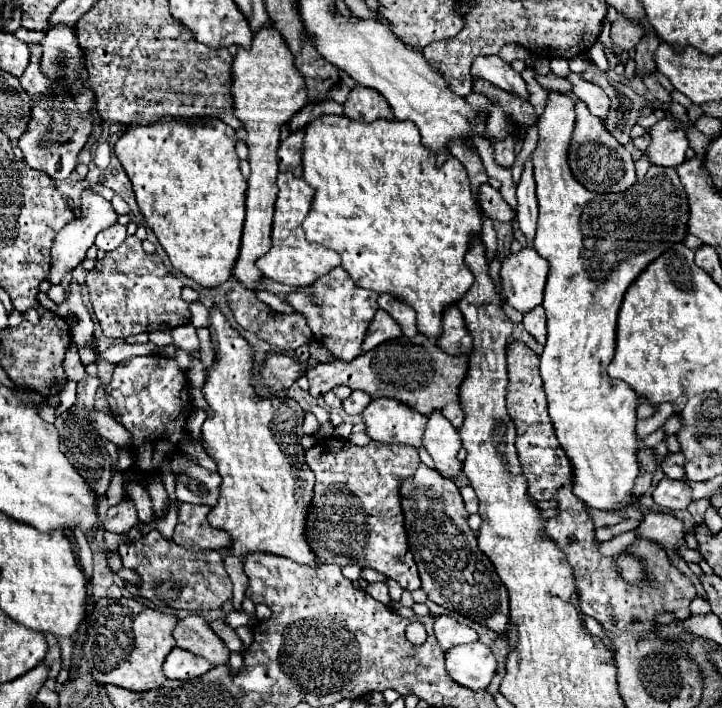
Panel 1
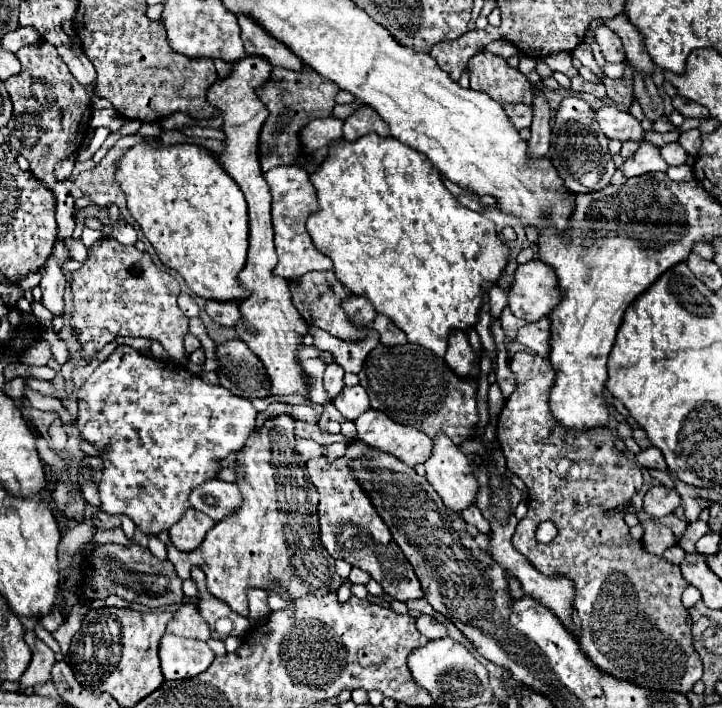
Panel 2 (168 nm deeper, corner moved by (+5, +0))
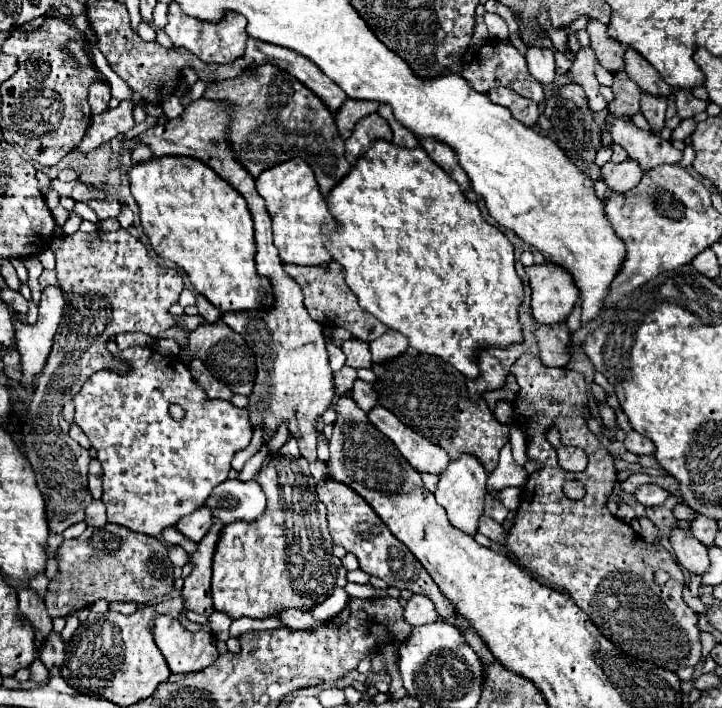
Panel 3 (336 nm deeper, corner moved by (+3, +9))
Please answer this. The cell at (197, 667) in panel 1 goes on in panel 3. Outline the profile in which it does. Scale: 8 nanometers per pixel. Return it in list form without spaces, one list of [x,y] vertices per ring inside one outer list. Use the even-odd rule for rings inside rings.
[[[171,616],[155,618],[153,636],[173,674],[199,672],[213,664],[213,660],[219,656],[213,634],[203,630],[189,632],[177,618]]]

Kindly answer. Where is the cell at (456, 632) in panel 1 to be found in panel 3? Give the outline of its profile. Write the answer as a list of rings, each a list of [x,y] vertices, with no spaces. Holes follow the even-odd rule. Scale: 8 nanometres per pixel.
[[[413,596],[403,612],[405,620],[413,626],[423,626],[439,620],[439,614],[435,610],[435,604],[427,596]]]

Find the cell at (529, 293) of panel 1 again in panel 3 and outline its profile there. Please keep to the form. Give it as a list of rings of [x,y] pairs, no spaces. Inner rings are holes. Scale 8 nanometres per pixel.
[[[543,262],[525,268],[531,284],[531,314],[539,324],[563,322],[577,298],[579,290],[573,278],[559,266]]]

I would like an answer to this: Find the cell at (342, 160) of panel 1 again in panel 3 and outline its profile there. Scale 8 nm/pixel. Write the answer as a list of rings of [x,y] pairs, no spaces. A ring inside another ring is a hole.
[[[373,140],[371,148],[361,158],[357,158],[355,164],[351,164],[349,174],[339,184],[335,184],[331,188],[331,192],[327,194],[327,204],[329,204],[329,212],[333,214],[333,220],[335,220],[335,230],[327,232],[323,236],[323,242],[329,250],[329,254],[333,256],[333,260],[337,264],[341,264],[345,282],[349,284],[353,294],[359,298],[359,306],[363,310],[371,312],[375,318],[379,318],[385,326],[405,334],[411,348],[415,348],[417,352],[427,352],[427,354],[439,356],[439,358],[447,360],[451,366],[455,366],[467,378],[475,378],[479,374],[477,356],[475,356],[475,352],[479,348],[509,346],[509,344],[523,340],[521,326],[517,322],[517,308],[519,308],[521,298],[523,298],[523,282],[517,276],[515,266],[513,266],[513,244],[507,240],[507,236],[497,226],[491,226],[485,218],[481,218],[477,204],[471,204],[463,196],[463,192],[453,182],[453,178],[449,174],[445,174],[427,156],[427,152],[421,146],[405,148],[405,146],[397,146],[393,142],[387,142],[387,140]]]

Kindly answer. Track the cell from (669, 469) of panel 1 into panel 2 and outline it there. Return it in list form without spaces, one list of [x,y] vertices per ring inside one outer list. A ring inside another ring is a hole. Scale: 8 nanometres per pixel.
[[[649,447],[649,449],[643,449],[637,453],[637,465],[641,467],[647,467],[647,469],[659,469],[659,471],[667,471],[667,463],[661,455],[659,449],[655,447]]]

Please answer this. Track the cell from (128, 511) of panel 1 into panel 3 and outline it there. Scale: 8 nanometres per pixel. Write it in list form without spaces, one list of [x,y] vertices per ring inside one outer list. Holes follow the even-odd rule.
[[[93,500],[89,506],[87,506],[87,512],[85,512],[85,522],[89,526],[103,526],[107,524],[107,512],[105,512],[105,504],[101,500]]]

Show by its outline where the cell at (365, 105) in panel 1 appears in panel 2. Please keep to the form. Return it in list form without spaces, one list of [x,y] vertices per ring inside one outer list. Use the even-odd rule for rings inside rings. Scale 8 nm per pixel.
[[[363,107],[357,113],[353,113],[349,119],[345,119],[343,137],[347,141],[357,141],[359,137],[369,135],[369,133],[389,137],[389,127],[385,125],[385,121],[381,121],[377,111],[373,111],[371,107]]]

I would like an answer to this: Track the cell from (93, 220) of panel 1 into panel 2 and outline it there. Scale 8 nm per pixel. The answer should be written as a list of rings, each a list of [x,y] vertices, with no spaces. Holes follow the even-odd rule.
[[[61,241],[55,243],[51,257],[47,263],[41,267],[41,291],[43,291],[43,307],[53,313],[53,317],[59,317],[65,313],[63,309],[63,291],[65,291],[65,273],[61,269],[61,263],[69,261],[69,249]]]

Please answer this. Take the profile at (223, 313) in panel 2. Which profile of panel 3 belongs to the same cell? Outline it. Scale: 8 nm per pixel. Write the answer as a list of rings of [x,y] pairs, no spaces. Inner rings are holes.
[[[197,296],[197,310],[207,322],[217,322],[221,318],[221,312],[205,296]]]

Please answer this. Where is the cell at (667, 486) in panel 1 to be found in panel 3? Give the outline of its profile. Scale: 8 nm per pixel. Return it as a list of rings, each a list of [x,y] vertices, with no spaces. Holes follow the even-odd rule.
[[[643,484],[635,490],[635,500],[643,506],[659,506],[669,498],[669,492],[657,484]]]

